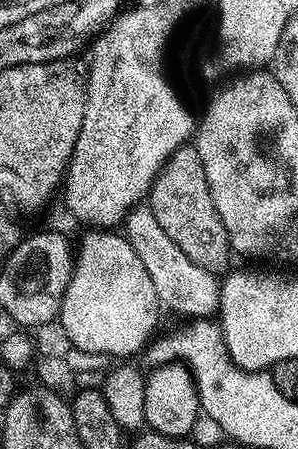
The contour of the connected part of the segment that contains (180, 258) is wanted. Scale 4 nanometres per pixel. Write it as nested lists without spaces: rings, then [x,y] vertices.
[[[137,205],[128,213],[126,220],[126,238],[131,243],[133,250],[138,253],[146,273],[150,273],[150,281],[154,281],[156,296],[161,304],[172,311],[177,311],[186,317],[208,317],[219,308],[221,284],[217,276],[211,275],[202,269],[166,233],[162,233],[152,220],[152,208],[148,205]]]

